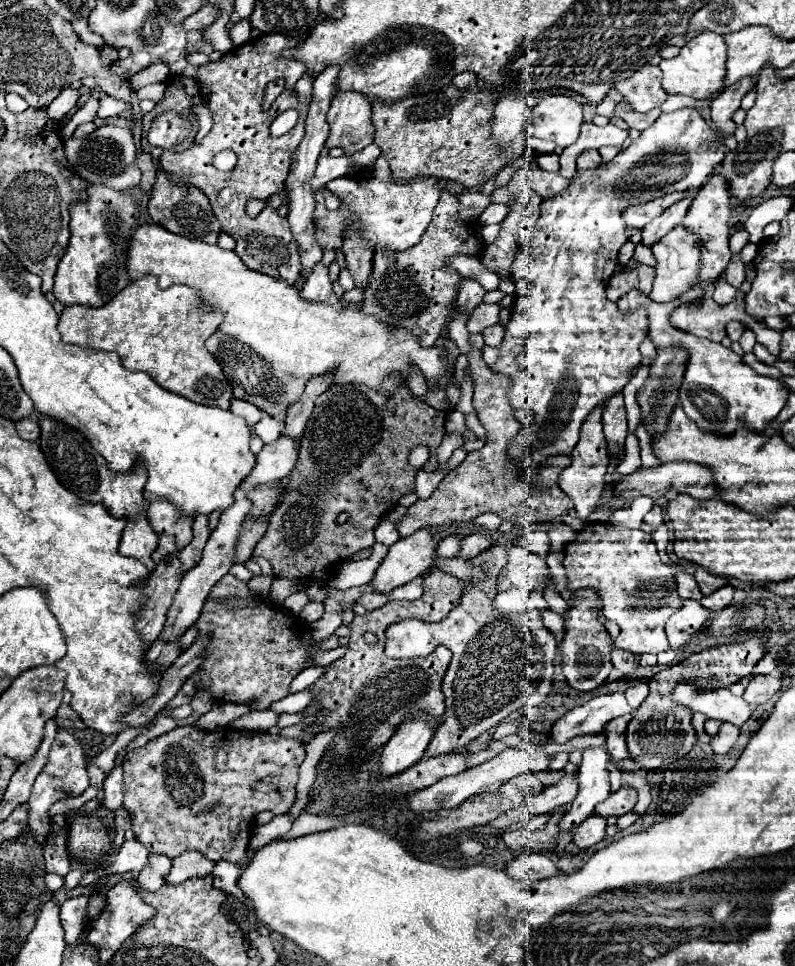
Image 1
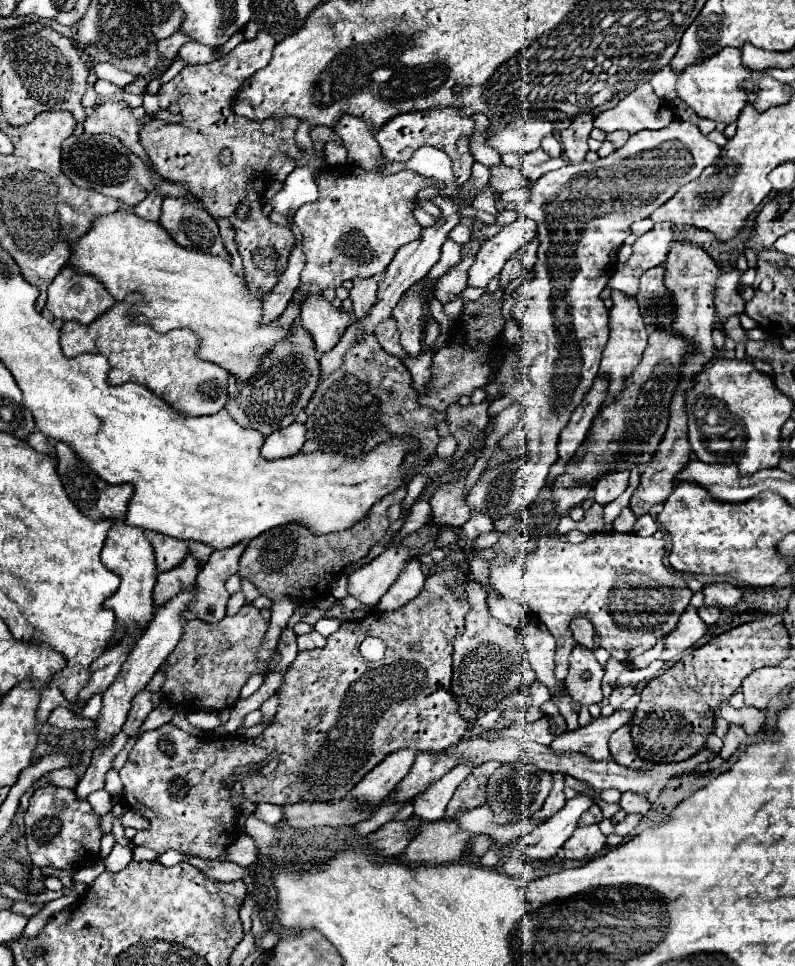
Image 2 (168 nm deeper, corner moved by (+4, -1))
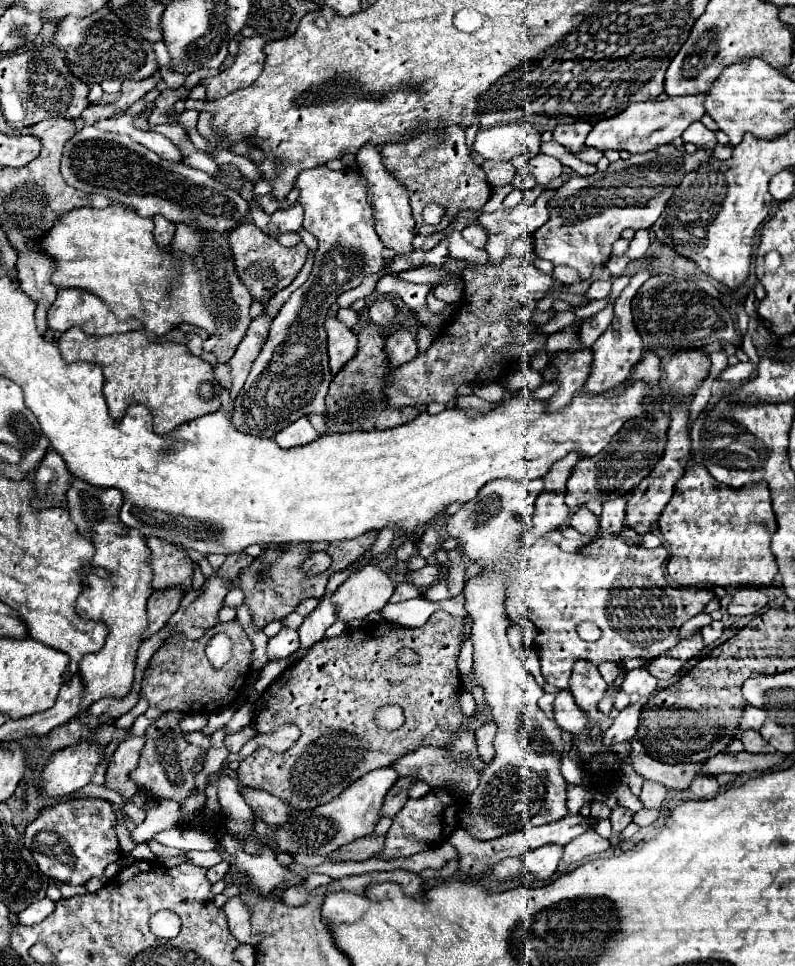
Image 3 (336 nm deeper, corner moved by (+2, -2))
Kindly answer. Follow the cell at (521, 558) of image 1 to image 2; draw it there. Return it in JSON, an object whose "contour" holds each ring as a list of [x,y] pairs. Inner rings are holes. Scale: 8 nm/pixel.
{"contour":[[[587,536],[581,544],[539,538],[533,552],[517,556],[513,562],[507,562],[497,570],[493,568],[491,572],[493,588],[509,600],[515,600],[515,592],[521,594],[525,586],[541,580],[543,592],[527,594],[523,604],[557,640],[555,676],[559,680],[567,676],[567,658],[575,648],[573,632],[569,628],[571,620],[581,616],[587,618],[593,624],[595,634],[601,638],[601,648],[608,650],[618,661],[632,662],[677,626],[691,602],[693,592],[683,580],[683,574],[665,568],[661,546],[651,540],[645,546],[631,548],[631,544],[623,544],[623,540],[615,542],[615,538],[619,536]]]}

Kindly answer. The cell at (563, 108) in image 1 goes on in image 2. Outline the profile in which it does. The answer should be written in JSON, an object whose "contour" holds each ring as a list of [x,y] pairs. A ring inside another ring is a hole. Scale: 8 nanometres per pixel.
{"contour":[[[517,118],[509,122],[497,136],[487,138],[487,146],[495,148],[499,154],[505,152],[519,152],[519,154],[529,154],[539,148],[541,140],[553,132],[555,124],[547,120],[525,120]]]}

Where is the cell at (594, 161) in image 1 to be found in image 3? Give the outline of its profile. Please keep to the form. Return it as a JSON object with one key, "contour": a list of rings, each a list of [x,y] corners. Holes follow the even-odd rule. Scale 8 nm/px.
{"contour":[[[573,121],[573,123],[565,123],[565,125],[557,125],[553,131],[553,139],[557,143],[561,143],[567,151],[579,153],[585,149],[585,139],[587,139],[589,131],[591,131],[589,121]]]}

